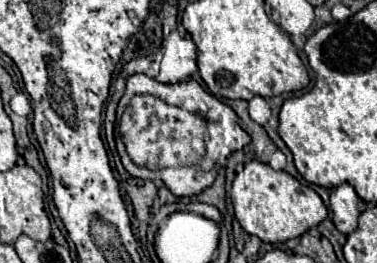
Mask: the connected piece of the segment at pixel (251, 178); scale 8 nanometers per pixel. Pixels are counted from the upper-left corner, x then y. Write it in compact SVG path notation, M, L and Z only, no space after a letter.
M260 161L246 163L244 171L236 175L230 199L242 229L250 235L260 237L264 243L282 243L300 237L308 229L320 225L328 215L326 205L314 189L302 185L286 171L276 171Z

